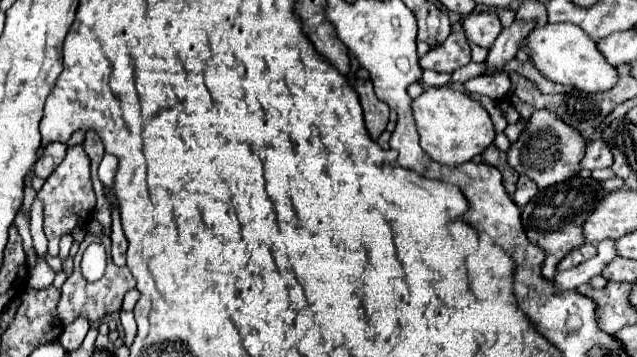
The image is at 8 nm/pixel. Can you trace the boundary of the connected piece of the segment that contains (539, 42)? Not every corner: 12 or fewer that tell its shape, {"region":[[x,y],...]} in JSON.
{"region":[[575,24],[531,30],[525,52],[551,82],[583,92],[615,84],[615,68]]}

